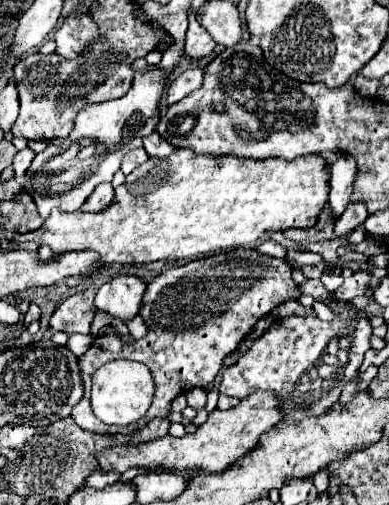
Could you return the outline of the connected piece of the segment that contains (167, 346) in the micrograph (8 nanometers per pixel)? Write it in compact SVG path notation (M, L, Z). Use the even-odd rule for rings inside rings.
M236 248L224 254L192 260L184 266L166 268L148 282L142 298L140 316L148 324L148 334L134 344L126 344L120 338L96 336L88 352L78 358L84 396L72 410L74 422L82 430L94 434L134 434L140 426L146 426L154 418L168 418L172 400L190 388L212 382L222 366L222 360L236 350L240 340L262 316L286 300L298 300L300 294L296 288L298 284L292 280L292 266L286 260L258 254L252 248ZM116 358L146 364L156 384L154 402L144 420L126 428L108 426L94 420L92 408L88 406L92 374L102 364Z

